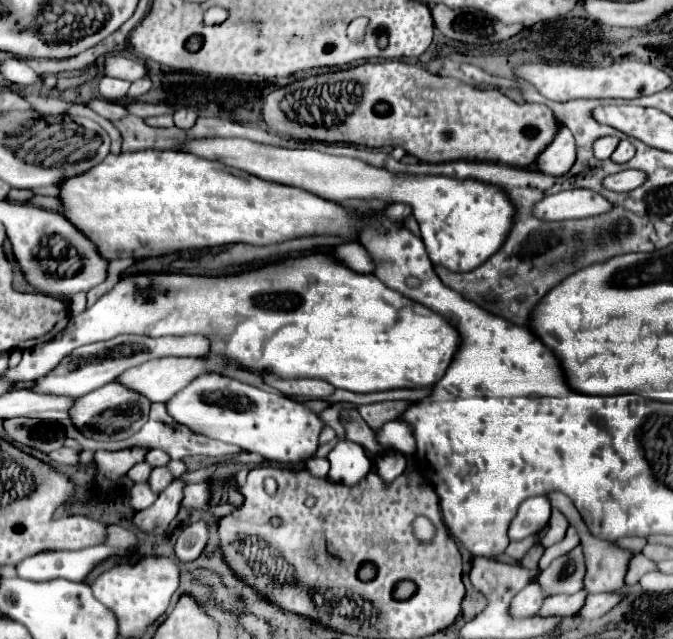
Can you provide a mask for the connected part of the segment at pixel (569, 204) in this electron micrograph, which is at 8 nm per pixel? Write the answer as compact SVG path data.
M574 189L552 195L538 203L538 215L542 219L572 219L608 213L614 205L594 189Z

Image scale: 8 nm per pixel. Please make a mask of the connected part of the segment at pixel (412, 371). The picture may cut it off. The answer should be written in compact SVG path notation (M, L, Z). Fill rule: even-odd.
M316 253L280 259L260 269L230 277L204 277L188 273L124 277L110 293L100 297L98 303L72 317L68 327L54 339L22 351L20 365L16 369L8 369L6 379L12 379L14 383L36 381L58 367L58 363L74 349L96 341L108 341L122 333L150 337L202 333L212 341L210 351L230 355L244 367L262 367L286 379L324 379L338 389L356 393L432 387L444 377L460 347L460 333L440 313L402 297L398 291L386 287L376 275L354 275L354 271L346 271L346 267L334 263L334 259L328 255Z

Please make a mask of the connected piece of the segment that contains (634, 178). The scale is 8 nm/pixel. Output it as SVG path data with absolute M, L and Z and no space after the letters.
M630 169L630 171L622 171L622 173L616 173L616 175L608 175L604 179L604 185L612 191L632 191L636 187L640 187L644 181L646 181L646 173L642 171L636 171L636 169Z

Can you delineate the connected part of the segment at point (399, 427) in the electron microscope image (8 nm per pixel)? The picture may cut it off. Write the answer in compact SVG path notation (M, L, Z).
M398 419L388 421L376 435L378 435L378 441L384 445L384 449L394 449L406 455L414 453L416 441L412 437L410 425L404 421L398 421Z

